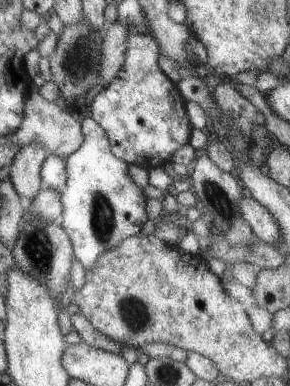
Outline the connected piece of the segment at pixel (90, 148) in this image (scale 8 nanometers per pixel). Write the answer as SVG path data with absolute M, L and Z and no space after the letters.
M91 115L86 116L80 122L83 142L74 153L65 159L67 161L67 182L61 190L63 213L59 221L70 236L76 258L82 263L85 270L89 270L94 267L97 257L102 252L115 248L122 240L140 233L142 224L149 219L148 214L146 214L147 197L144 190L132 181L128 164L119 160L111 152L106 130L101 128Z

